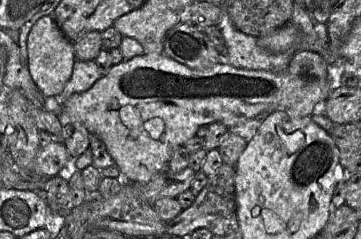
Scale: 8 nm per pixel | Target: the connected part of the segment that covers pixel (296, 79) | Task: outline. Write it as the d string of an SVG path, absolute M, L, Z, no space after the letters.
M144 54L135 56L128 61L122 61L118 65L113 65L109 73L98 79L94 85L85 92L75 93L71 95L62 105L62 112L59 118L63 126L68 123L79 123L83 125L91 135L99 137L106 146L110 156L114 159L115 165L120 170L123 178L134 184L145 184L149 182L161 170L165 169L170 160L174 150L183 146L184 143L196 135L196 131L202 125L209 125L214 122L223 123L227 127L236 126L254 119L263 113L270 113L277 110L284 110L295 116L311 116L317 114L324 114L324 103L332 90L330 80L328 77L320 79L310 79L300 76L291 75L288 71L282 73L274 73L266 70L249 70L243 68L236 68L227 63L219 63L212 68L204 70L191 69L188 66L181 64L172 58L162 54Z

